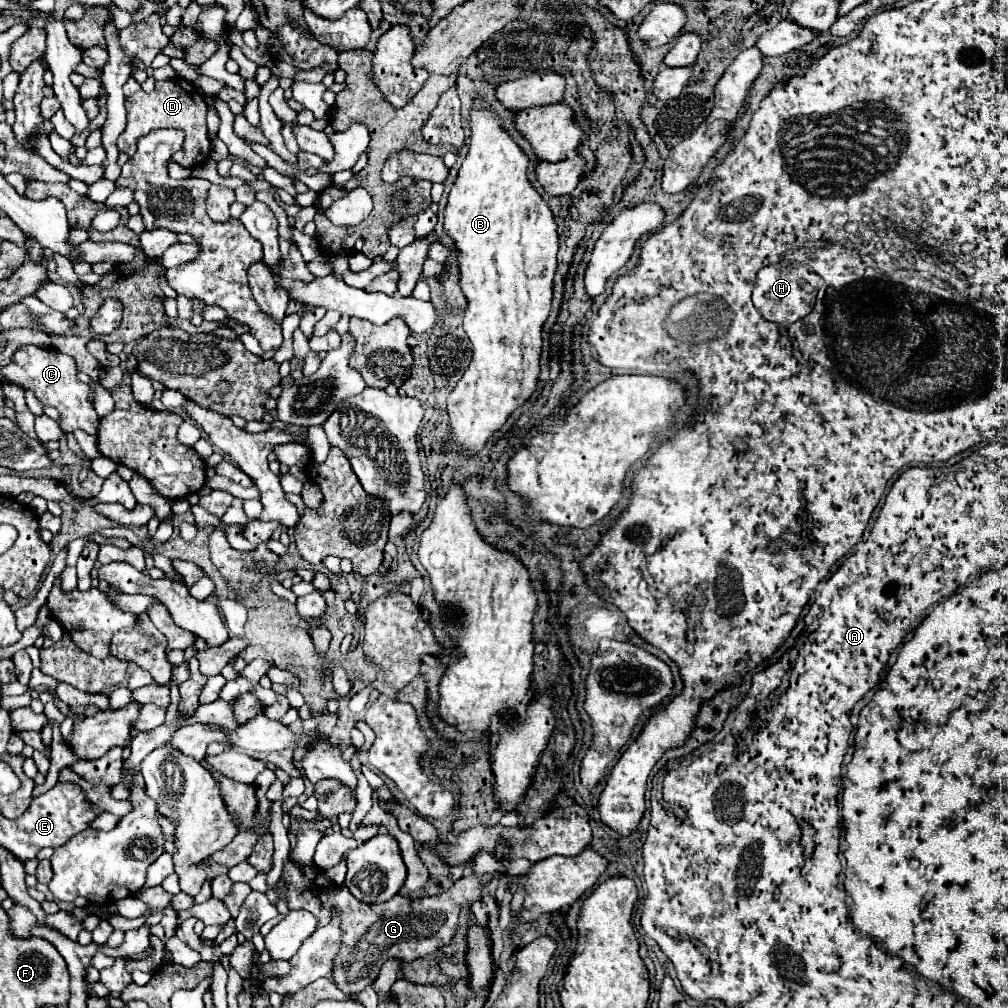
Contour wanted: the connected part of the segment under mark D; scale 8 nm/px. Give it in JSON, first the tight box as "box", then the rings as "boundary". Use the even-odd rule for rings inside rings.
{"box":[118,77,210,165],"boundary":[[[176,77],[168,81],[157,81],[152,93],[144,93],[138,91],[134,95],[130,95],[126,99],[126,111],[128,111],[128,123],[126,129],[122,131],[122,135],[118,137],[118,151],[126,153],[128,157],[134,155],[136,151],[136,139],[150,133],[152,129],[164,129],[164,127],[176,127],[184,131],[184,145],[178,153],[174,153],[174,161],[184,165],[184,155],[186,153],[198,153],[200,149],[204,153],[210,153],[210,139],[206,133],[204,139],[204,113],[208,113],[204,95],[198,87],[194,87],[194,83],[190,83],[182,77]]]}

